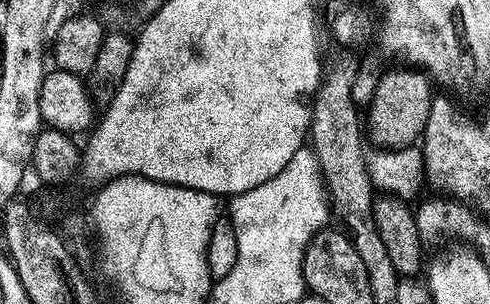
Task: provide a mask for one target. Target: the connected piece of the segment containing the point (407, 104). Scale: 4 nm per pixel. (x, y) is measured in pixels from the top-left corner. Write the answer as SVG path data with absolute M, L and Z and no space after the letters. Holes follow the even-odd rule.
M400 66L394 71L386 72L378 80L374 93L370 96L370 113L365 113L364 124L368 129L368 140L379 149L404 148L417 145L426 129L430 113L431 81L427 73L421 70L409 70ZM430 83L430 84L429 84Z

